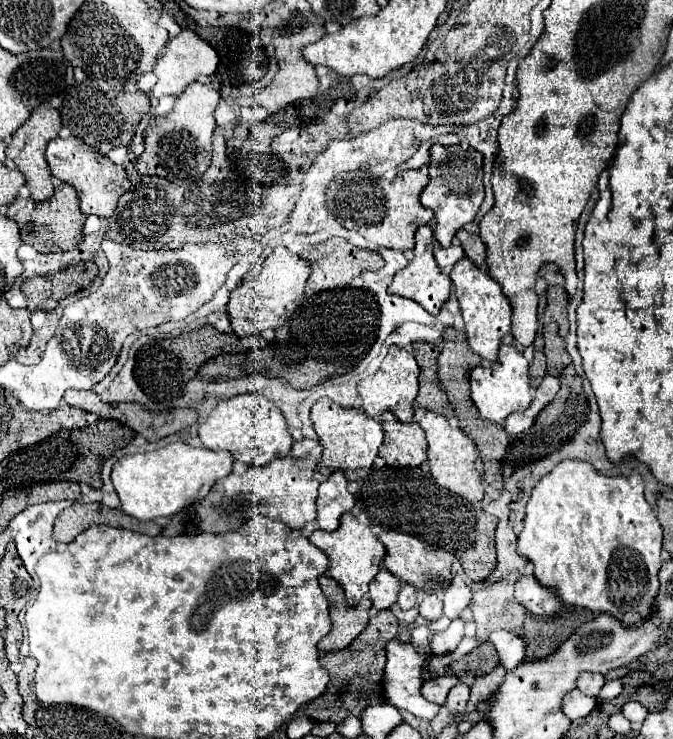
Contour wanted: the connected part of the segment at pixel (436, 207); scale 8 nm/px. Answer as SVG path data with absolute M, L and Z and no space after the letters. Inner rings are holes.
M459 145L431 147L431 165L429 165L429 185L421 193L423 207L435 213L435 239L441 247L449 247L455 233L475 219L479 205L485 197L483 191L483 155L475 149L461 149Z

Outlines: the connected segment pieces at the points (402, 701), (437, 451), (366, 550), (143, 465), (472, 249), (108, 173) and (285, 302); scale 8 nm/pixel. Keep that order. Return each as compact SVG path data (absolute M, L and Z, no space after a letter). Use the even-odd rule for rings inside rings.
M389 641L387 643L387 665L385 665L385 677L383 677L383 691L385 691L385 701L391 703L397 709L407 709L419 719L431 721L437 715L437 705L429 703L421 695L421 667L423 667L423 657L415 651L411 643L399 643L399 641Z
M415 407L415 413L421 415L419 425L427 433L427 443L429 443L429 465L431 465L431 475L437 481L437 485L449 489L455 495L465 497L471 503L477 503L483 499L483 483L481 475L475 467L475 461L479 459L479 451L475 443L459 429L449 425L449 421L443 415L437 415L433 411L425 411Z
M345 513L341 517L341 525L337 531L333 531L333 533L315 531L309 539L329 557L329 577L333 577L333 579L337 579L337 583L341 583L341 587L345 589L347 603L357 605L361 601L361 597L369 591L371 579L379 573L379 565L385 557L385 545L377 539L377 535L373 535L369 525L359 523L357 517L351 513Z
M177 441L157 451L121 457L113 467L111 479L121 499L121 511L135 519L151 521L157 517L169 517L183 507L201 501L217 479L223 479L231 473L231 465L233 457L229 451L211 451L201 447L197 449Z
M461 229L461 231L457 233L457 239L459 239L459 243L463 245L467 257L469 257L475 265L485 265L485 245L483 245L483 241L479 239L479 235Z
M69 137L69 139L53 139L47 147L47 163L51 173L61 179L63 183L69 183L79 193L81 211L85 215L97 215L97 217L111 217L117 201L123 193L129 191L129 179L125 175L125 169L111 163L107 157L103 157L97 149L89 147L81 137Z
M277 247L277 251L271 251L271 255L265 259L261 273L257 275L247 275L247 285L239 285L229 299L229 317L231 317L231 327L235 335L259 335L268 341L275 340L275 332L271 329L277 329L287 313L287 309L293 303L299 303L307 289L307 281L311 279L313 267L305 259L297 259L297 255L289 255L285 247ZM277 261L277 265L271 265ZM269 329L269 330L267 330Z

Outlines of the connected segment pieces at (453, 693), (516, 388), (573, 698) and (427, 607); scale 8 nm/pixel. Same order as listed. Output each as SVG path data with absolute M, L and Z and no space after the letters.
M458 683L449 691L445 706L453 713L463 714L470 697L469 691L470 688L467 685Z
M501 345L497 363L485 367L479 365L471 371L471 397L483 419L491 423L503 423L507 415L515 411L525 411L531 405L531 385L529 385L529 363L521 351L513 345Z
M573 689L573 691L571 691L569 695L565 695L565 699L563 699L565 715L569 715L571 719L587 717L595 705L597 705L597 699L595 699L595 697L589 697L589 695L583 695L579 689Z
M435 593L425 595L425 599L419 603L419 615L427 621L437 621L443 615L443 601Z

